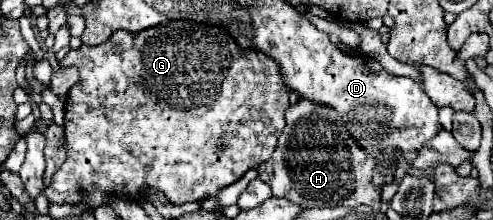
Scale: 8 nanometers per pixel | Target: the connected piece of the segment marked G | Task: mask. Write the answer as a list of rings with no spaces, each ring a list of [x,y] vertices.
[[[176,19],[174,23],[164,23],[162,27],[148,27],[138,35],[130,35],[130,31],[116,31],[106,43],[80,49],[72,49],[62,61],[60,67],[76,67],[80,73],[80,83],[70,87],[66,95],[66,117],[64,117],[64,133],[70,147],[70,155],[66,163],[54,173],[52,187],[56,191],[88,191],[92,187],[110,193],[110,195],[126,195],[136,197],[142,195],[146,187],[160,189],[172,203],[186,201],[202,201],[214,197],[222,187],[240,179],[248,169],[256,169],[260,163],[272,157],[278,137],[284,131],[284,111],[290,105],[290,89],[282,83],[282,73],[278,71],[278,63],[260,51],[242,51],[236,39],[230,39],[228,31],[218,25],[206,23],[190,23],[186,19]]]

